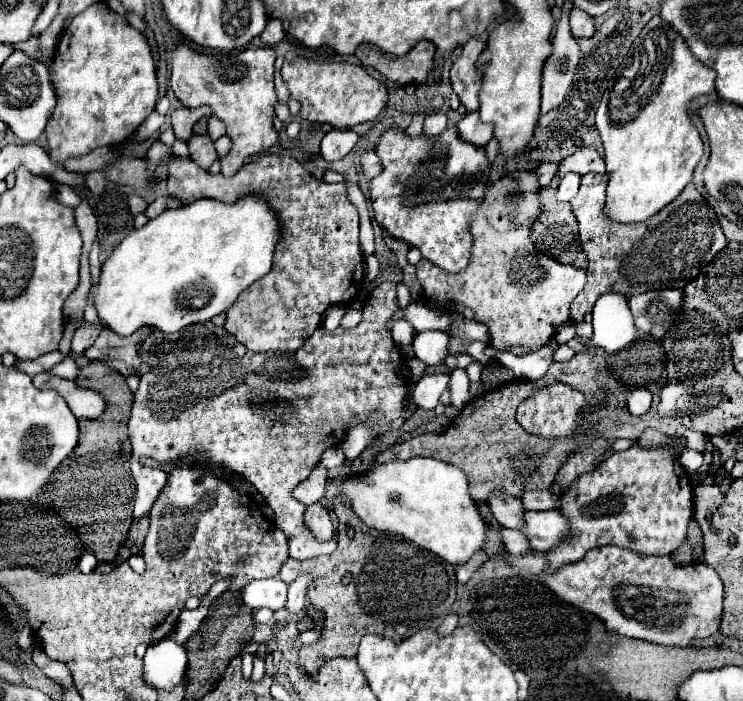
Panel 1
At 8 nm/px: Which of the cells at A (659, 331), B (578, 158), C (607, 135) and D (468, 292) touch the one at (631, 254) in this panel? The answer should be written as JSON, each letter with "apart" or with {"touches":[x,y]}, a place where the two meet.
{"A":{"touches":[655,289]},"B":{"touches":[594,173]},"C":{"touches":[638,221]},"D":{"touches":[577,294]}}

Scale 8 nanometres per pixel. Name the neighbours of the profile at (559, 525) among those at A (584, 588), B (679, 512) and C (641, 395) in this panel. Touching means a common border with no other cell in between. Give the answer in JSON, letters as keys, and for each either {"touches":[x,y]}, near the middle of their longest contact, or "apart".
{"A":"apart","B":{"touches":[562,543]},"C":"apart"}

